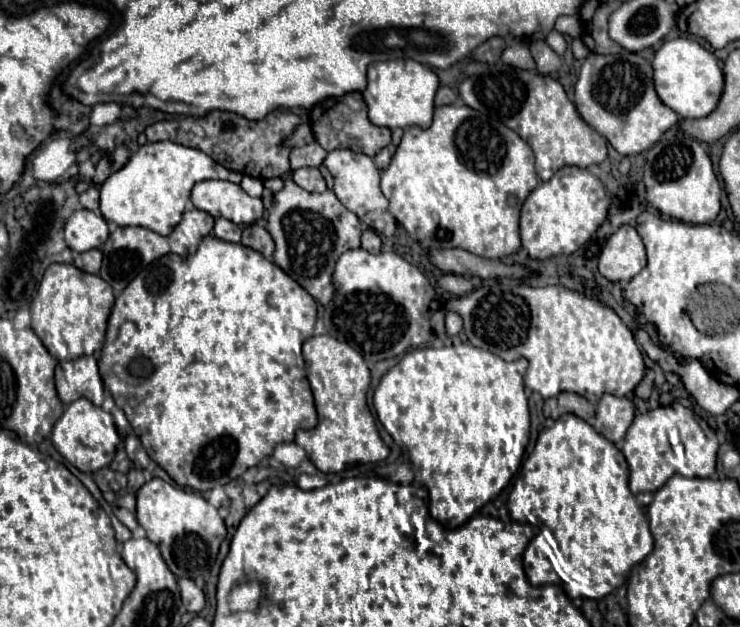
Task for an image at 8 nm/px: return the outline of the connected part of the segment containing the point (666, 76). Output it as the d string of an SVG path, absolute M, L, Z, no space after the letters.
M675 38L663 42L653 56L653 78L659 100L675 110L681 118L703 118L711 114L723 92L723 70L717 58L689 38Z

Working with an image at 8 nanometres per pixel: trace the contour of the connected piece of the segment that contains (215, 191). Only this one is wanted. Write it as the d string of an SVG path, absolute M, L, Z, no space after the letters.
M205 180L195 184L191 202L197 210L209 212L213 218L223 216L243 226L249 226L263 216L261 198L249 196L239 184L229 180Z

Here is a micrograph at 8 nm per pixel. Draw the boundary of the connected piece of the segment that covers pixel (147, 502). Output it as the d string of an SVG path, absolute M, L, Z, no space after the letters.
M151 478L137 492L137 522L143 526L147 538L159 546L163 560L177 578L203 578L215 564L225 538L225 524L215 506L201 494L171 486L161 478Z

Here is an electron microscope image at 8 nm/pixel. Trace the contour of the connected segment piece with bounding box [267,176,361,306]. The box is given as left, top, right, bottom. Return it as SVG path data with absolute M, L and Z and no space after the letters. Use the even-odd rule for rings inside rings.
M287 176L285 186L273 198L273 208L269 212L267 230L275 242L273 262L295 282L299 282L319 304L329 304L333 298L333 268L337 258L361 244L361 222L359 218L347 210L339 198L325 190L321 194L313 194L303 190Z

